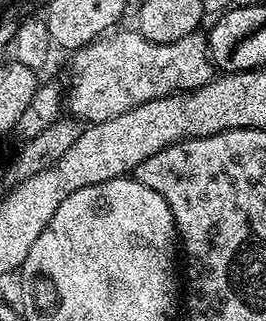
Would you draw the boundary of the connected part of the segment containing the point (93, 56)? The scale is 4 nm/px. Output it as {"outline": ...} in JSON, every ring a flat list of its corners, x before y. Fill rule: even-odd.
{"outline":[[135,29,119,30,97,38,89,46,84,46,71,55,72,71,68,74,68,90,66,86,66,110,81,123,110,120,122,112,138,108,138,104,146,104,155,98,165,98,167,94,197,90,212,81,214,67,208,53,208,39,203,33,182,36,182,40,174,40,170,44,154,44]]}

